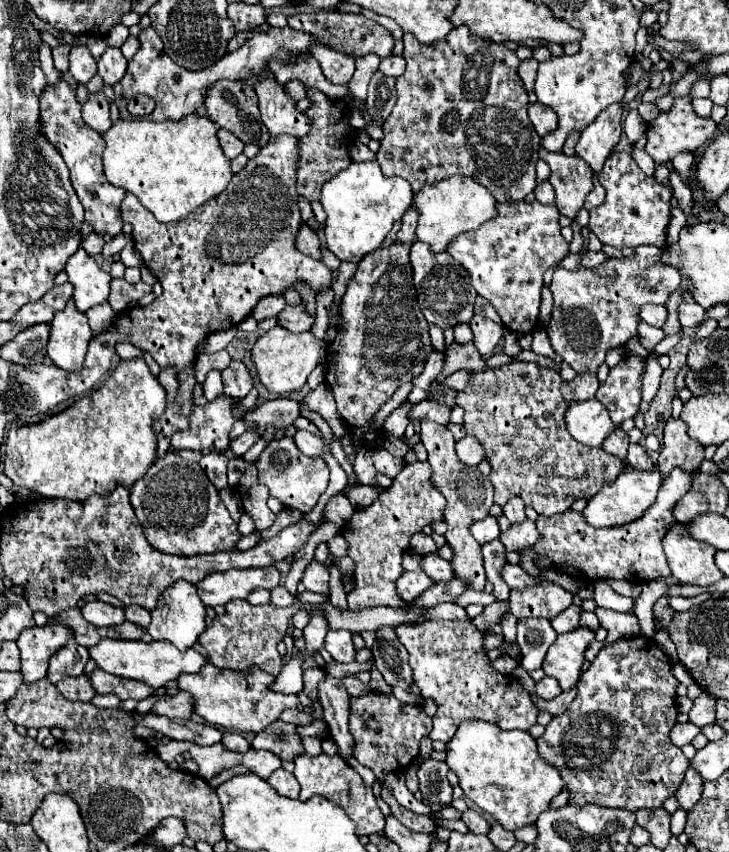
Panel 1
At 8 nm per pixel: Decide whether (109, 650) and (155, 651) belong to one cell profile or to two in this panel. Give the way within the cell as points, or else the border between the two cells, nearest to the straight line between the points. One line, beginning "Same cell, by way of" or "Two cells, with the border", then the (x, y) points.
Same cell, by way of (132, 657)

